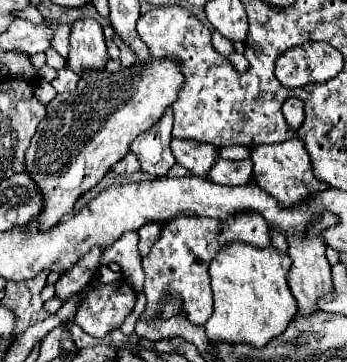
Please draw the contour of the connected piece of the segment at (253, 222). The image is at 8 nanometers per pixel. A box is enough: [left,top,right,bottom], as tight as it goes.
[140,214,272,326]

